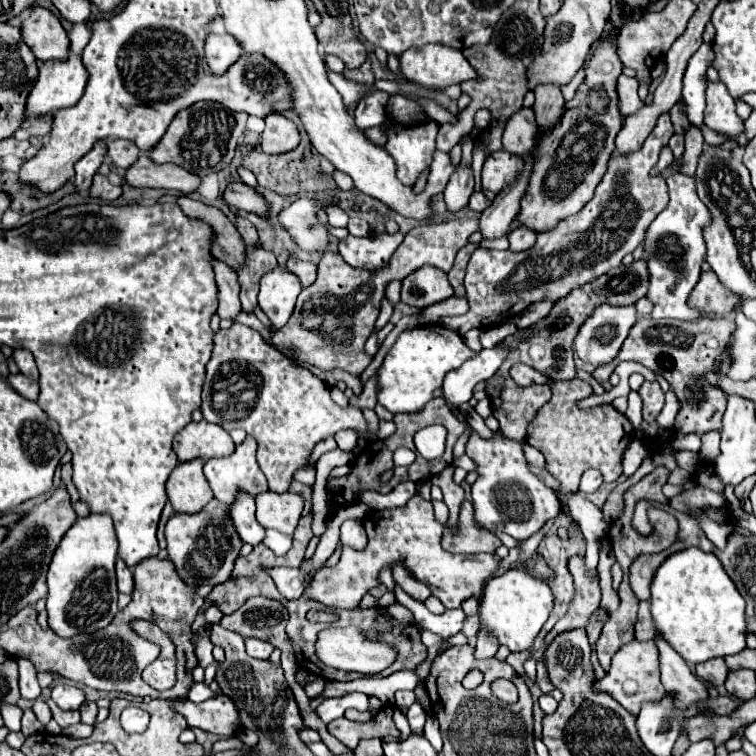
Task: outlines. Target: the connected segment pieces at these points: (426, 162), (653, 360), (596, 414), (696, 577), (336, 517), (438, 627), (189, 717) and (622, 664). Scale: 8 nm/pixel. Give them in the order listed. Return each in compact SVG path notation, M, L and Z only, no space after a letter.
M388 117L382 127L388 131L388 143L384 147L398 165L398 179L404 185L414 185L418 175L432 163L438 123L428 119L422 125L402 127Z
M640 317L638 325L630 329L630 335L626 337L620 353L614 361L600 365L592 377L596 381L608 381L608 377L614 373L616 365L622 361L636 361L656 375L664 377L674 393L678 395L682 409L676 417L676 431L680 433L708 433L722 429L722 415L726 409L726 395L718 393L718 389L710 389L706 381L702 381L702 373L706 369L716 369L716 359L730 343L732 331L736 329L734 319L702 319L702 321L656 321L648 317Z
M516 365L510 375L518 385L544 383L552 389L552 399L536 413L534 421L528 425L526 443L544 453L546 471L560 481L558 499L562 501L564 511L568 511L564 497L578 493L578 483L586 469L599 470L606 483L614 482L622 475L622 453L634 439L634 427L622 413L618 413L612 405L600 405L592 409L578 407L578 401L592 395L592 387L578 377L572 381L550 381L526 365Z
M690 547L670 555L654 575L650 605L656 629L690 665L714 657L736 655L746 647L744 597L738 593L714 553Z
M358 501L358 503L352 503L352 505L344 505L336 513L332 513L330 519L328 519L328 529L318 541L316 553L310 559L304 559L304 563L300 567L306 569L306 573L310 573L312 569L316 569L316 571L322 569L324 563L330 559L330 555L336 551L336 547L340 543L340 525L350 517L354 517L354 519L364 517L368 511L370 509Z
M396 585L396 599L414 613L414 619L418 625L422 625L424 629L428 629L432 633L438 633L442 637L452 637L452 635L460 633L464 627L466 615L462 609L448 609L444 615L434 615L424 607L424 603L408 597L398 585Z
M220 693L198 705L192 701L172 701L170 707L176 713L184 715L190 727L198 727L220 737L236 735L238 713L234 709L234 703L228 697L222 697Z
M630 641L618 649L618 653L612 657L610 673L602 681L598 681L592 687L594 693L608 693L612 699L616 699L626 711L632 715L638 715L642 701L658 701L666 691L660 683L660 669L658 669L658 649L654 641Z

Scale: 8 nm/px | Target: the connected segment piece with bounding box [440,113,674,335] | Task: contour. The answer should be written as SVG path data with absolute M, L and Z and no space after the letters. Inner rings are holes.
M664 113L658 119L650 137L642 143L642 147L638 151L628 153L628 155L612 153L608 171L602 177L602 181L598 183L594 197L578 213L562 219L556 227L552 227L544 233L538 233L538 241L532 249L520 251L520 253L514 253L510 249L508 251L494 251L494 249L482 249L482 247L476 249L470 257L466 279L464 279L464 289L466 289L466 297L470 303L470 311L460 317L442 317L440 323L460 335L464 335L472 327L486 329L488 325L498 325L502 321L514 319L524 309L528 309L532 303L538 303L542 299L558 301L558 299L566 297L572 289L576 289L588 281L594 281L600 275L604 275L606 271L618 267L622 263L622 259L644 241L646 229L656 219L656 215L662 209L666 209L666 205L668 205L666 181L662 175L650 177L650 169L656 165L662 147L668 145L672 135L674 135L674 129L670 123L670 115Z

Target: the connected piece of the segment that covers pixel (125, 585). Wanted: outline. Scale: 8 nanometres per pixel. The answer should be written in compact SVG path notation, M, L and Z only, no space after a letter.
M122 559L116 561L116 575L118 575L118 591L120 593L132 593L134 577L132 577L130 567Z

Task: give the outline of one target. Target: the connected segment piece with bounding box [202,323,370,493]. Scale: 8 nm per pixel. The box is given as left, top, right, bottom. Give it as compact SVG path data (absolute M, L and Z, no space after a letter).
M234 323L230 329L220 329L214 335L212 357L206 365L202 405L208 423L216 423L226 431L244 429L258 439L258 463L274 493L288 491L294 473L300 467L314 465L310 453L320 439L340 429L354 429L360 439L370 439L366 419L358 407L338 407L330 399L330 387L326 383L308 369L292 365L292 361L272 349L256 329L240 323Z

